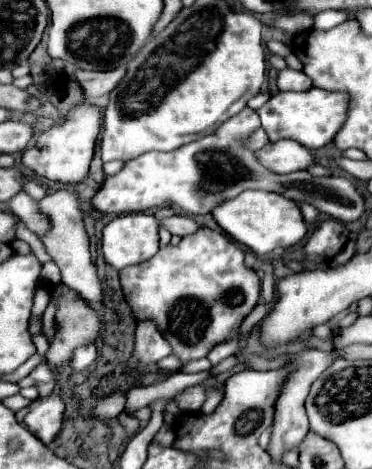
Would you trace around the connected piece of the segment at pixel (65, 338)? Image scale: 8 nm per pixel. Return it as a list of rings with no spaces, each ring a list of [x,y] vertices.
[[[46,285],[46,289],[54,295],[58,289],[62,289],[60,305],[56,311],[56,319],[60,323],[58,333],[54,335],[50,349],[46,353],[46,359],[60,369],[72,355],[72,349],[84,343],[94,343],[94,339],[100,335],[100,319],[98,313],[78,297],[76,291],[66,289],[64,285]]]

